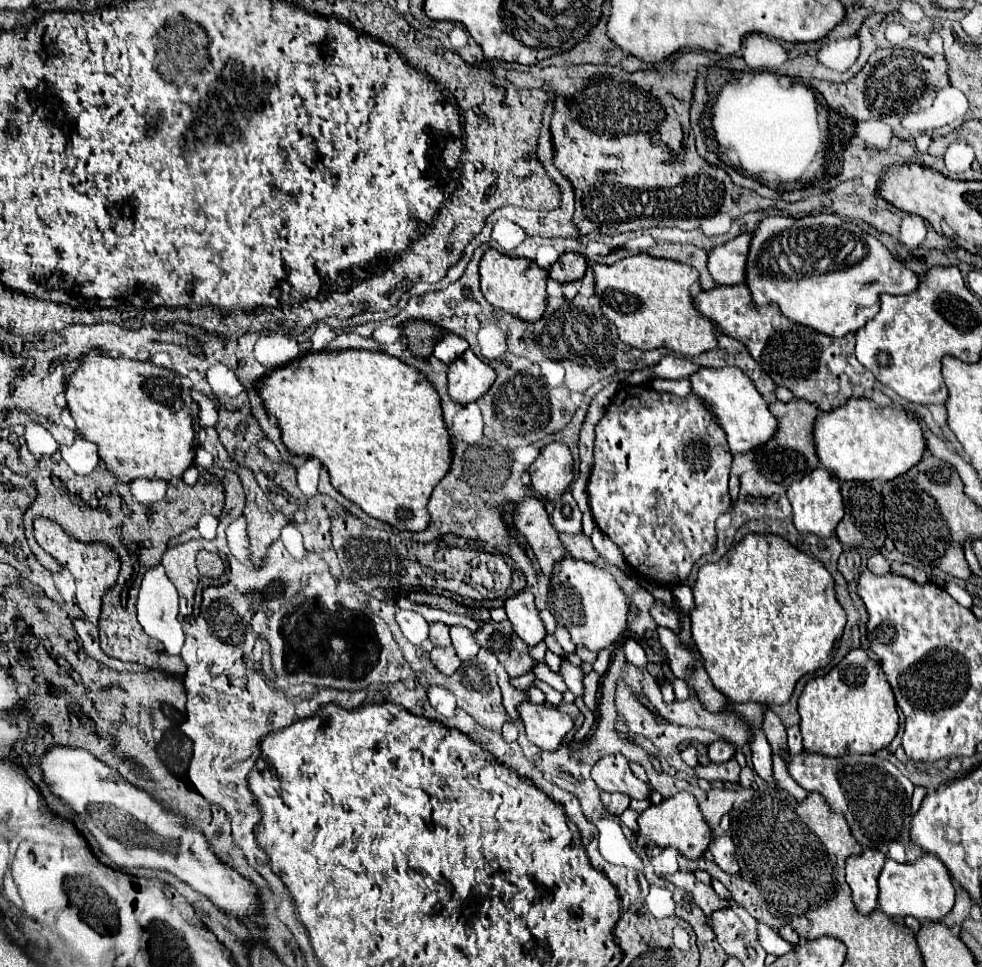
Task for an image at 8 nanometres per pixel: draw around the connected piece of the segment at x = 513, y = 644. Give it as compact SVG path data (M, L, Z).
M507 620L481 624L475 632L475 640L481 648L497 656L511 678L527 674L535 664L535 660L529 656L529 646L525 646L525 642L513 634Z

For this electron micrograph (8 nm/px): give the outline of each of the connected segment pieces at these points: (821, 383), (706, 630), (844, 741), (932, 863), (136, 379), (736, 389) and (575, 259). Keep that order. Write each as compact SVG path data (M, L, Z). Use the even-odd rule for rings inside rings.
M745 284L715 286L709 292L697 292L693 296L693 306L725 336L743 342L753 360L761 364L777 386L789 388L797 398L815 404L823 412L839 408L849 398L861 398L869 388L873 388L873 374L855 358L855 334L829 338L801 324L789 322L777 306L757 308L749 298L751 294Z
M747 534L719 562L701 566L697 582L693 586L693 598L695 598L695 608L689 612L693 646L701 654L703 662L705 662L705 670L707 670L713 686L717 690L721 690L721 694L725 694L725 698L729 702L733 702L733 704L741 704L741 702L757 702L757 704L763 704L763 706L785 704L791 698L791 692L793 692L793 688L795 688L795 684L797 684L797 680L801 676L805 676L807 672L815 672L815 670L819 670L819 668L823 668L823 666L827 666L831 662L831 652L835 648L835 642L841 638L843 626L845 626L845 612L839 606L839 602L835 600L833 578L825 570L825 566L819 560L799 552L797 548L793 548L781 536L773 536L773 534Z
M851 650L831 672L813 678L799 696L801 736L807 752L825 756L875 754L887 748L897 734L899 714L885 674L865 650Z
M923 854L913 864L899 864L887 860L879 874L879 910L891 918L913 916L919 922L939 922L955 902L955 890L951 876L943 862L933 854Z
M89 350L81 356L81 362L77 362L77 370L67 378L65 388L67 410L77 424L77 436L97 444L101 462L115 478L125 482L135 478L161 478L169 482L181 478L183 472L193 464L195 422L199 416L199 406L175 372L159 368L151 362L139 362L121 356L113 358L103 350Z
M699 368L693 376L689 376L691 394L703 400L709 412L715 416L717 424L725 430L727 442L733 454L749 452L761 444L765 444L777 430L777 420L767 410L767 402L755 390L749 376L739 368Z
M561 254L559 260L549 268L549 276L557 282L581 280L587 270L587 262L581 254Z

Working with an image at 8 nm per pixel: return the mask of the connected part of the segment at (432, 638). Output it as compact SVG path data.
M435 622L429 626L429 642L433 646L449 646L449 628L441 622Z

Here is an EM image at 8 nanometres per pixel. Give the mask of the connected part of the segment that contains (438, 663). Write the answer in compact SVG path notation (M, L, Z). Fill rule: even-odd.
M449 646L449 648L433 648L429 658L431 658L433 666L445 676L451 676L461 664L461 660L457 662L457 654L455 654L453 646Z

